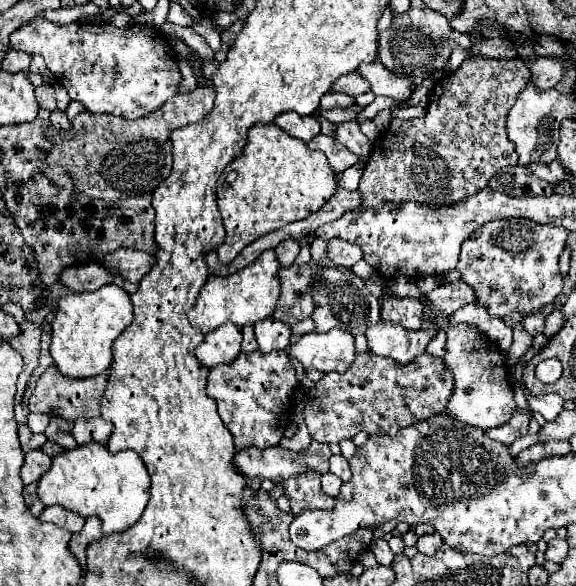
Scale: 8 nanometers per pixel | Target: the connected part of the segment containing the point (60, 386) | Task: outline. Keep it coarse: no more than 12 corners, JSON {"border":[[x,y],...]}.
{"border":[[52,364],[30,412],[66,420],[100,416],[108,374],[68,378]]}

